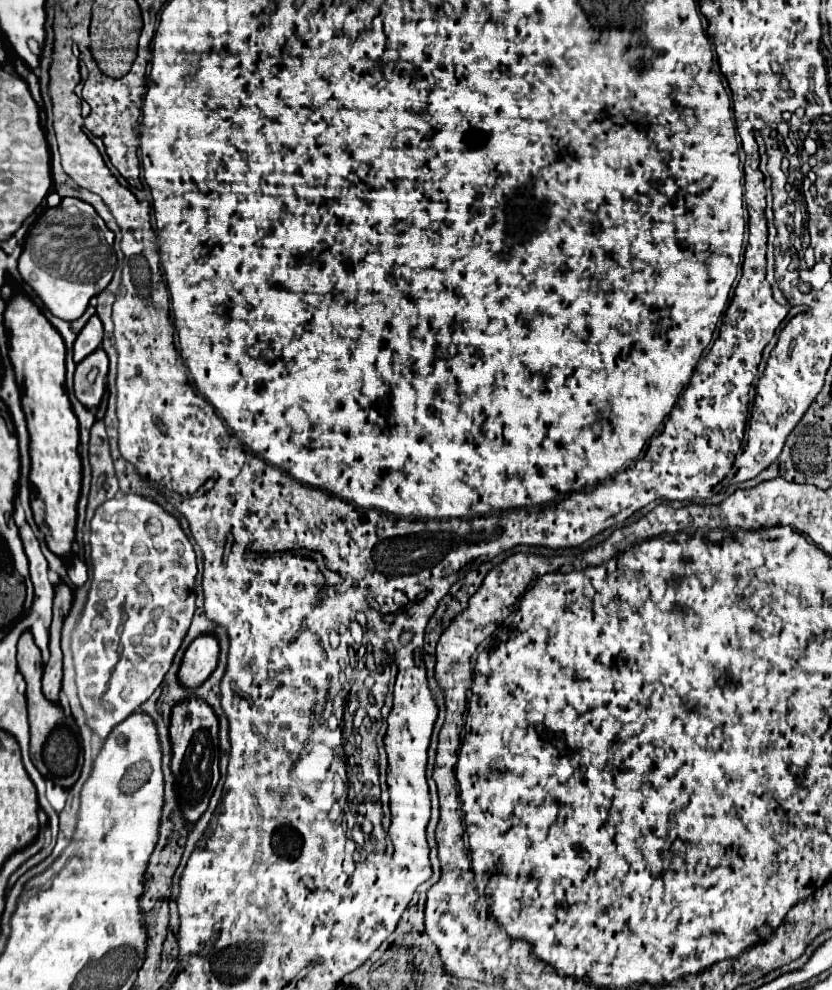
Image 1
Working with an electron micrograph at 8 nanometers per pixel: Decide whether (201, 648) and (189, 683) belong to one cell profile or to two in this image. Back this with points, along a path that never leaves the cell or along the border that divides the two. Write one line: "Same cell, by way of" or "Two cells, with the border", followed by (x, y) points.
Same cell, by way of (193, 674)

